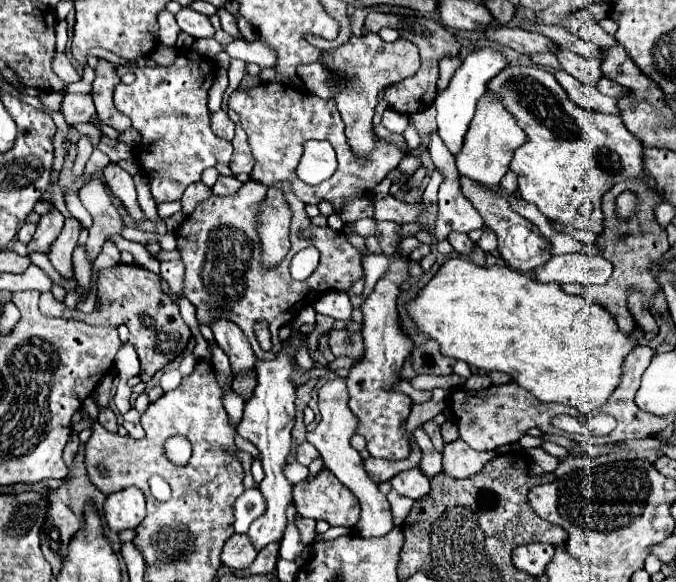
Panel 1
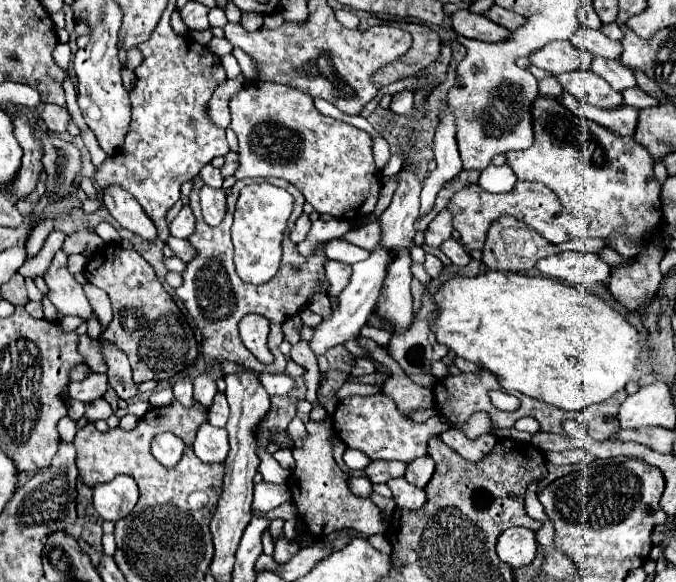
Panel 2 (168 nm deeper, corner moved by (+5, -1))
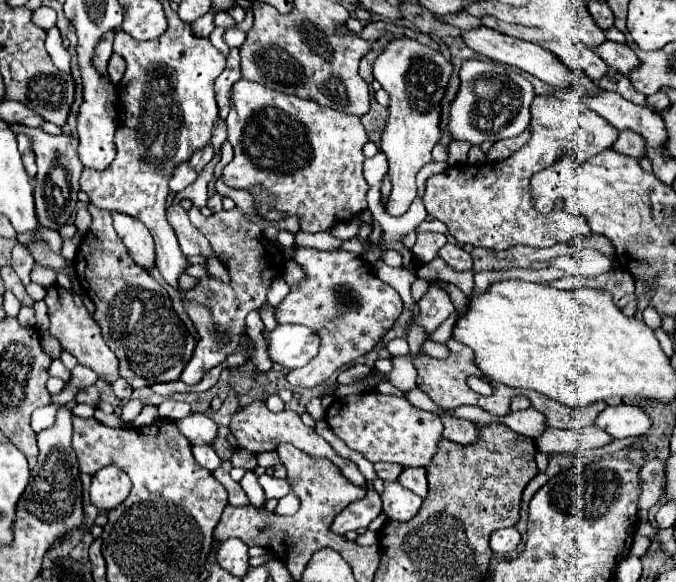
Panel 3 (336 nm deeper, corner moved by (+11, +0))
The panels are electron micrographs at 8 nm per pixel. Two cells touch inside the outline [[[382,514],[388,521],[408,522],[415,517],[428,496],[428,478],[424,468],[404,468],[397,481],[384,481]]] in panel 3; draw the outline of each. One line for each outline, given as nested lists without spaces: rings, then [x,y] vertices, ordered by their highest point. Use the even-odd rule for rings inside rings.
[[[404,468],[397,482],[422,499],[428,496],[428,478],[424,468]]]
[[[384,481],[384,483],[385,488],[380,497],[382,514],[388,521],[408,522],[419,513],[423,505],[422,498],[397,481]]]

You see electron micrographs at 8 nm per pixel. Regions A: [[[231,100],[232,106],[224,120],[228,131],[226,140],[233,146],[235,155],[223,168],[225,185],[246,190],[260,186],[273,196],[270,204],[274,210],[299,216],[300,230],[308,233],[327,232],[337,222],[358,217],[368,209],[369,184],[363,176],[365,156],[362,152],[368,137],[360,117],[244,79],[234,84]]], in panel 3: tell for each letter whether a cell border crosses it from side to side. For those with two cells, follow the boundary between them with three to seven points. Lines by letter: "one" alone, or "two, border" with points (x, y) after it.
A: one

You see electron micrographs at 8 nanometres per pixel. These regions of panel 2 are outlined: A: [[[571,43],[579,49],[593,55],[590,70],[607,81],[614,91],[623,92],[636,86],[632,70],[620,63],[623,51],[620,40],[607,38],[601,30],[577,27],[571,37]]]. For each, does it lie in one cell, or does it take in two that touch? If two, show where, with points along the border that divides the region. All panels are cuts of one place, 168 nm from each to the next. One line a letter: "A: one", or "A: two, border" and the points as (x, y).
A: two, border (593, 56), (600, 55), (605, 58), (616, 58), (619, 60)

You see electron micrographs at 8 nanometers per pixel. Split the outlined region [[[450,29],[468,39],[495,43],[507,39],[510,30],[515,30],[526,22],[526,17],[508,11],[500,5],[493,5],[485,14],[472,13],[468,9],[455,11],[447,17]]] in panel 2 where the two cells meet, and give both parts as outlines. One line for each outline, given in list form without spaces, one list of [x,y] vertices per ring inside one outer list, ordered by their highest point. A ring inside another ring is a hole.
[[[493,5],[490,9],[485,11],[485,17],[497,23],[497,25],[505,27],[508,30],[515,30],[526,22],[526,17],[518,15],[514,11],[508,11],[500,5]]]
[[[468,9],[455,11],[453,15],[447,17],[447,22],[453,32],[468,39],[495,43],[507,39],[507,36],[510,35],[510,30],[497,25],[484,14],[472,13]]]

